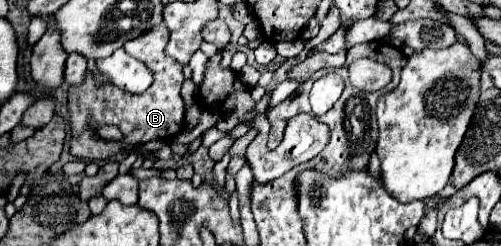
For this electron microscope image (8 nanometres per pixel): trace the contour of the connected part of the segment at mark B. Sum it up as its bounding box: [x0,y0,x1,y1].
[68,24,184,160]

